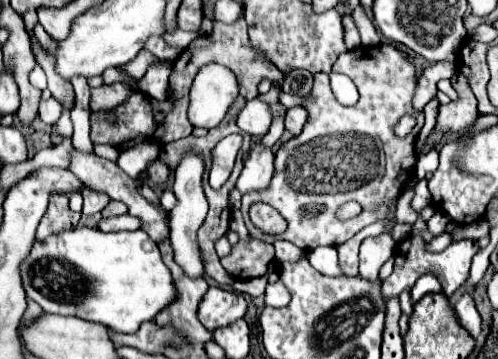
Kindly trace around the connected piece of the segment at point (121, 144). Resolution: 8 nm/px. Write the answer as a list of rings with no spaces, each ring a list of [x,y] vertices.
[[[133,93],[123,105],[115,107],[117,121],[105,123],[105,113],[91,115],[91,141],[93,143],[111,143],[119,151],[133,147],[139,141],[147,141],[153,135],[155,121],[151,115],[151,101],[145,93]]]

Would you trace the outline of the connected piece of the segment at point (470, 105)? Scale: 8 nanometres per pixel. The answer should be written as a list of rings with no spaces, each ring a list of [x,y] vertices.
[[[461,73],[455,75],[455,87],[459,91],[459,99],[451,101],[449,105],[439,107],[437,129],[443,133],[445,131],[463,131],[479,117],[477,99],[473,97],[473,91],[469,89],[469,83],[465,81],[465,77],[461,77]]]

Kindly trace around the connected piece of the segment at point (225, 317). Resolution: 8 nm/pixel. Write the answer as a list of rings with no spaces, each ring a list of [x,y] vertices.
[[[209,287],[205,299],[201,299],[197,317],[201,325],[209,331],[225,327],[237,319],[241,319],[247,311],[247,301],[243,295],[225,291],[221,287]]]

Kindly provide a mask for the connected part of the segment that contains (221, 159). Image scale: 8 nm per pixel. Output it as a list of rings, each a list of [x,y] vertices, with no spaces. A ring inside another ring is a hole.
[[[227,135],[213,149],[213,167],[209,173],[209,183],[213,189],[219,189],[231,175],[237,151],[241,147],[241,135]]]

